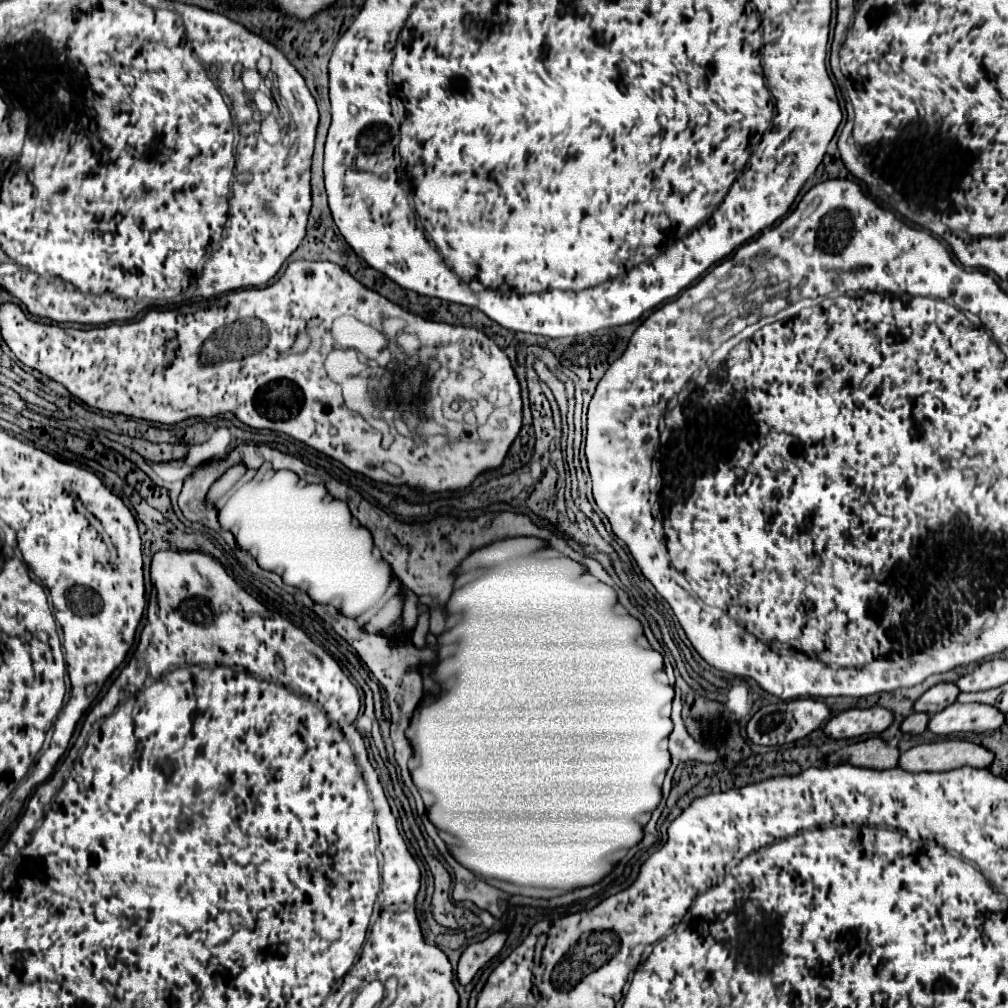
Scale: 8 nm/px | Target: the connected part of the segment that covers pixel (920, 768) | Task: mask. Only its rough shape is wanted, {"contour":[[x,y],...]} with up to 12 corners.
{"contour":[[968,740],[928,742],[902,752],[908,772],[988,768],[994,752]]}

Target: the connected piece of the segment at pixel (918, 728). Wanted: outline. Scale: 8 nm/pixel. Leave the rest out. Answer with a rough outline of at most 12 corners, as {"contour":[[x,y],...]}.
{"contour":[[912,712],[902,732],[920,734],[928,728],[928,714]]}

